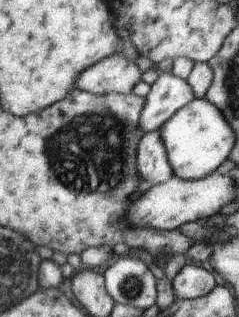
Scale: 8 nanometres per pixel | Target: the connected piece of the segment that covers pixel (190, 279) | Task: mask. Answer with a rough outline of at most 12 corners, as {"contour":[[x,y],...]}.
{"contour":[[190,261],[172,285],[185,300],[208,295],[217,286],[210,271]]}

